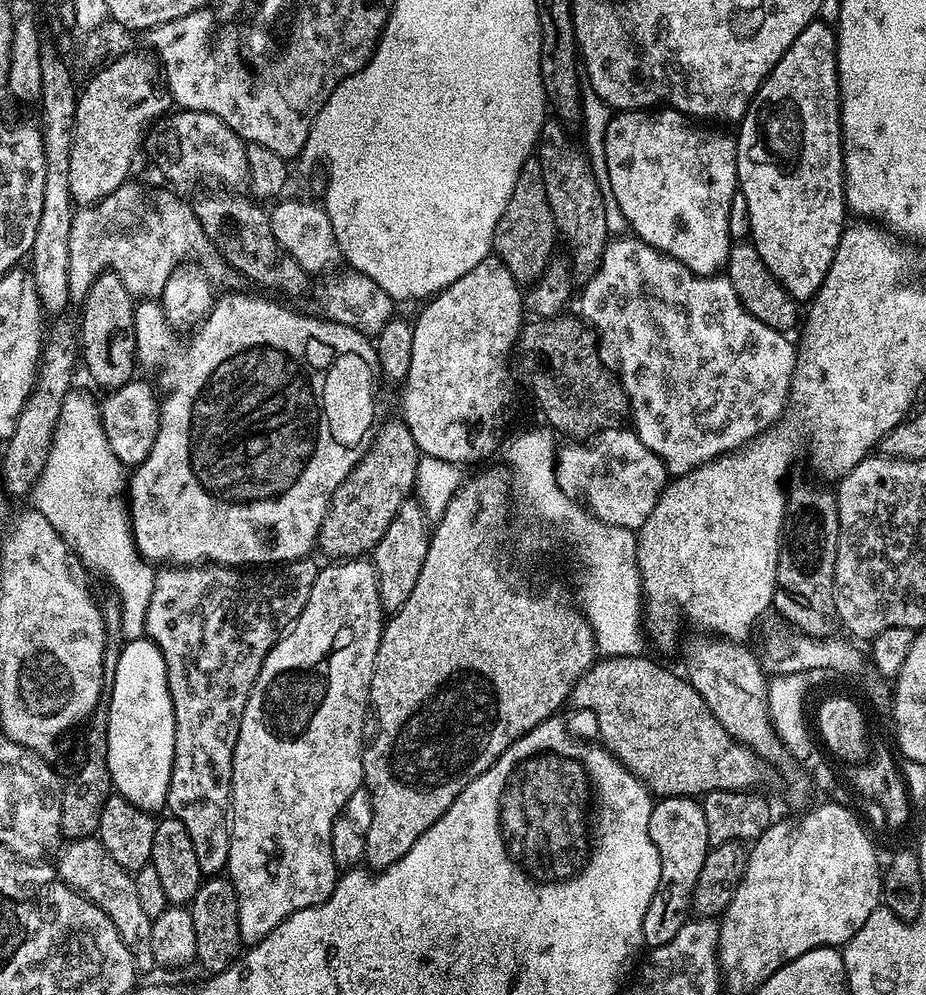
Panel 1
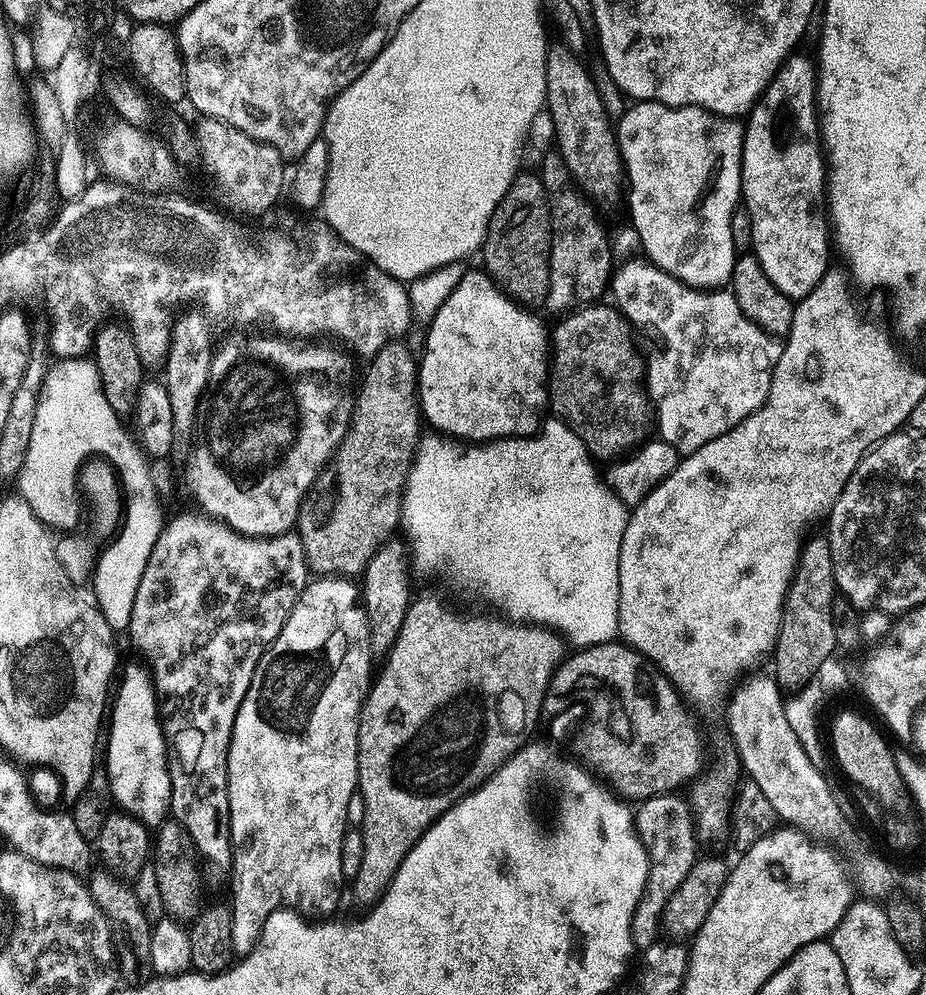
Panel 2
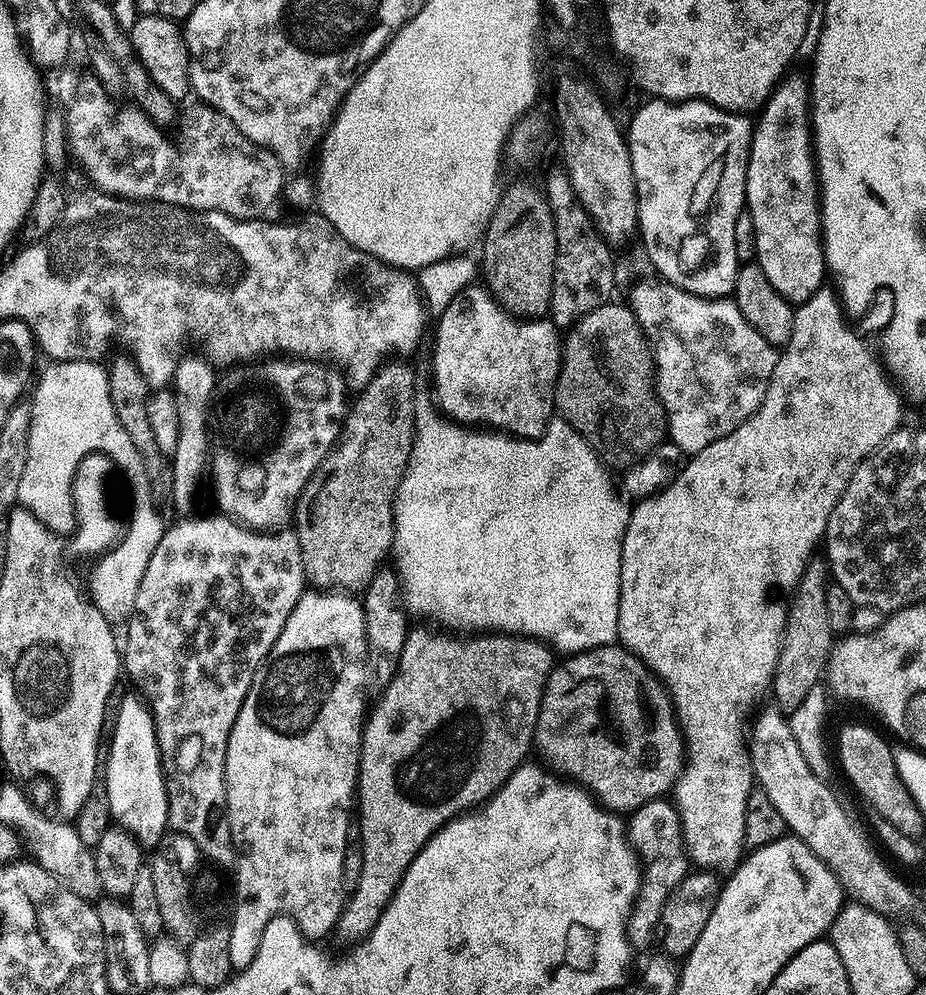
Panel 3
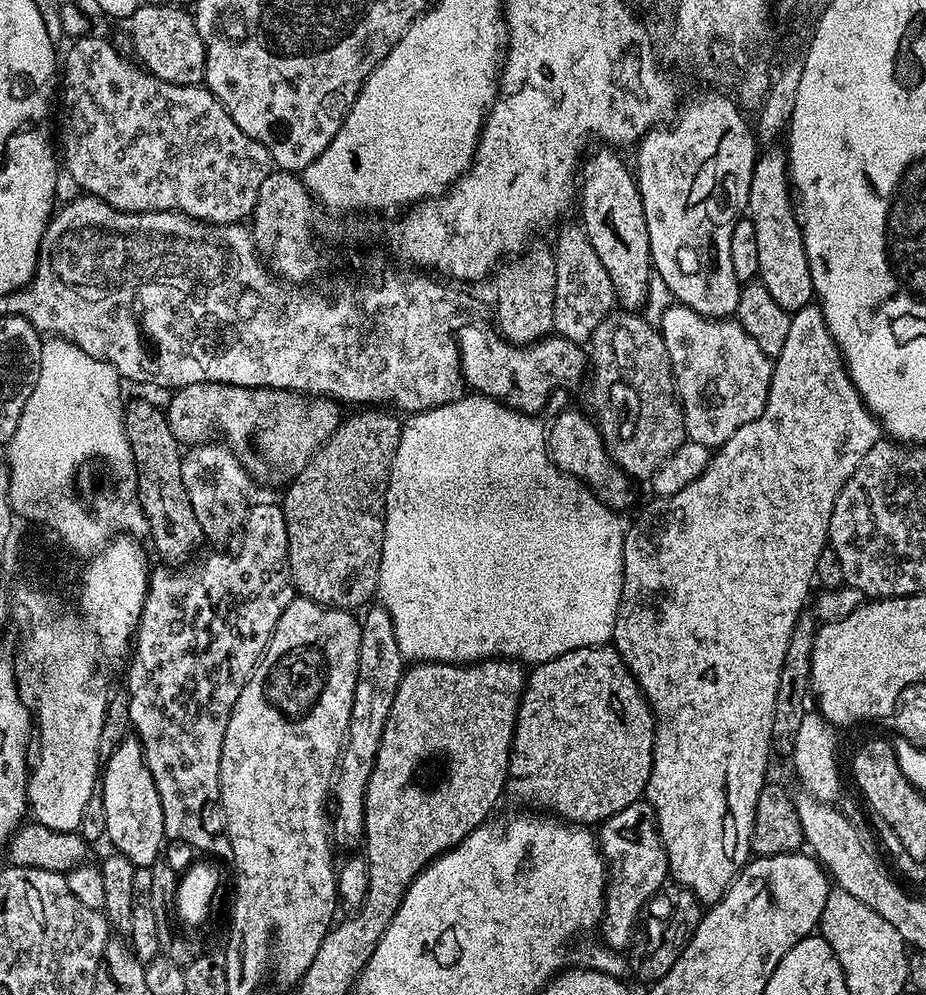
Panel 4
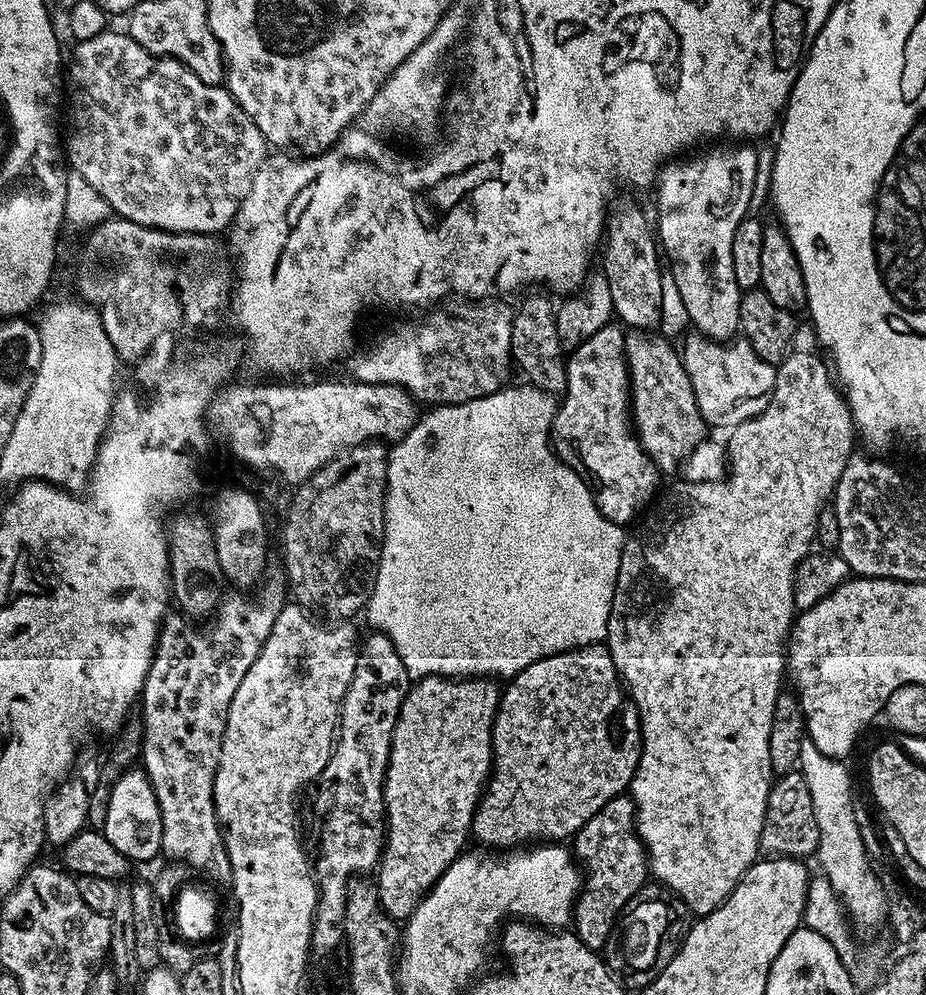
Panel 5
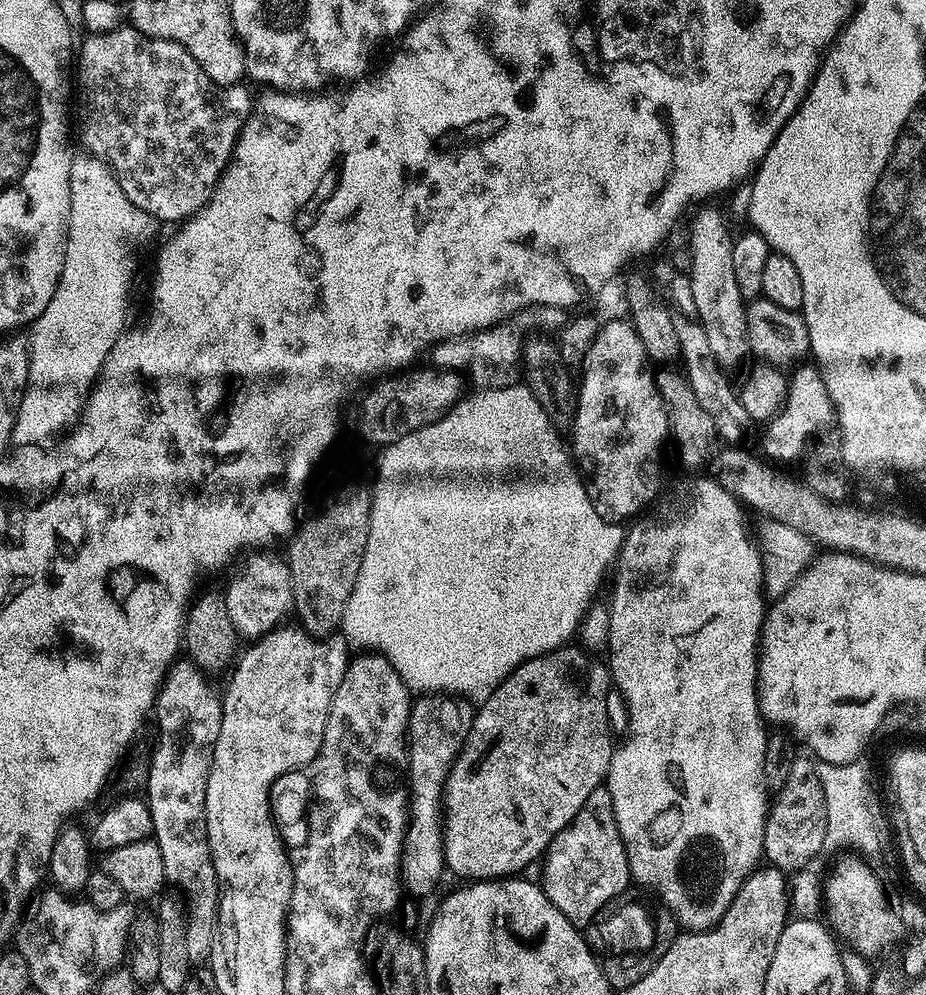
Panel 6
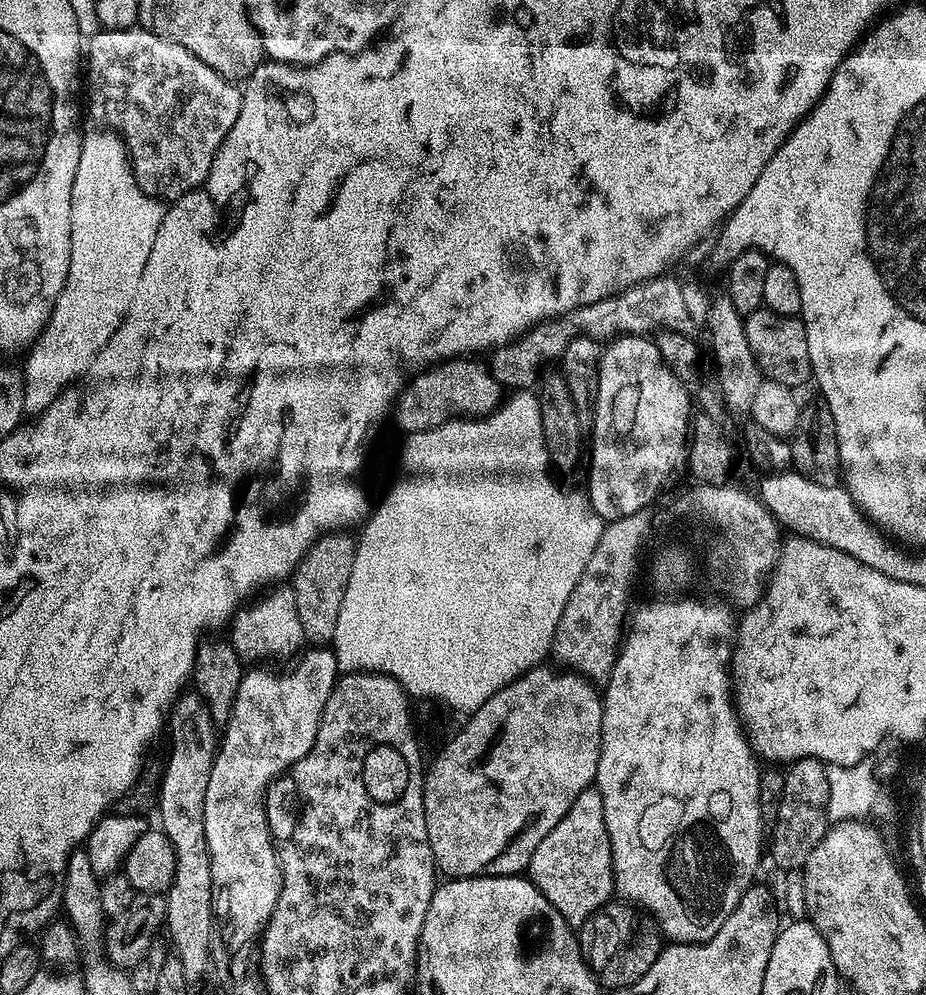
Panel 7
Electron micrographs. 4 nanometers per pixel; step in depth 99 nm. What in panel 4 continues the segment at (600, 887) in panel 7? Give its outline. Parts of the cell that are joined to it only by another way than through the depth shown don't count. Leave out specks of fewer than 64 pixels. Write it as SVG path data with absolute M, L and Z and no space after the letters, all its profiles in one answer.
M641 798L630 802L628 806L615 812L613 816L608 816L599 825L598 843L600 853L604 855L609 874L604 890L604 916L600 920L598 932L607 947L613 950L624 950L620 948L626 947L631 942L632 931L636 928L636 919L639 918L644 903L663 886L664 879L667 881L670 876L668 855L656 825L656 812L652 809L652 803L646 798Z

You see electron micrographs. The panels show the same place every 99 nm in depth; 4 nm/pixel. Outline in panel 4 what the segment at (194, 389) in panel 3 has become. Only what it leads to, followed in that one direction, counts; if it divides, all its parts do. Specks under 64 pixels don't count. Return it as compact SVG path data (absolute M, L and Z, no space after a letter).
M201 442L183 453L182 483L190 496L190 506L194 506L198 526L202 526L205 541L217 540L220 543L217 545L224 546L232 535L235 537L245 527L250 507L247 492L250 477L231 448L220 442L212 443Z

